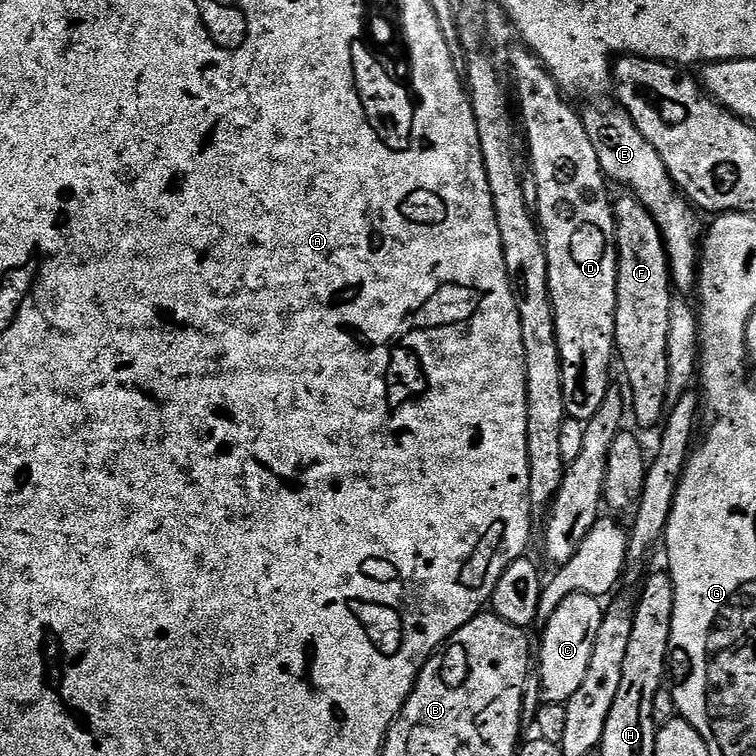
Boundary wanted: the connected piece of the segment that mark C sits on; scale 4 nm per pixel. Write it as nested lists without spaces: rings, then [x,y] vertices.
[[[567,596],[554,610],[552,617],[543,625],[544,637],[540,640],[540,694],[549,704],[567,704],[569,698],[582,686],[582,678],[586,678],[586,666],[590,666],[590,654],[594,650],[594,638],[598,638],[598,626],[602,626],[604,608],[601,601],[594,596]]]

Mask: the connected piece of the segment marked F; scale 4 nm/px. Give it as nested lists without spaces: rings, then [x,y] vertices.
[[[624,194],[614,204],[616,218],[616,265],[618,266],[618,302],[616,303],[616,350],[618,364],[628,375],[627,391],[630,393],[630,412],[642,427],[659,425],[665,415],[664,404],[668,399],[668,335],[670,334],[670,314],[674,289],[672,277],[668,275],[668,256],[664,253],[664,240],[654,218],[631,194]]]

